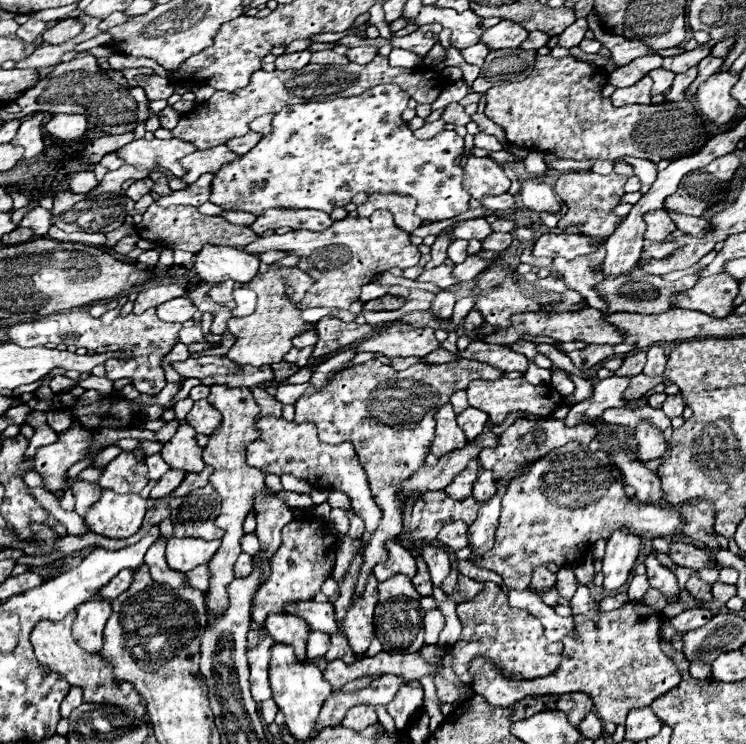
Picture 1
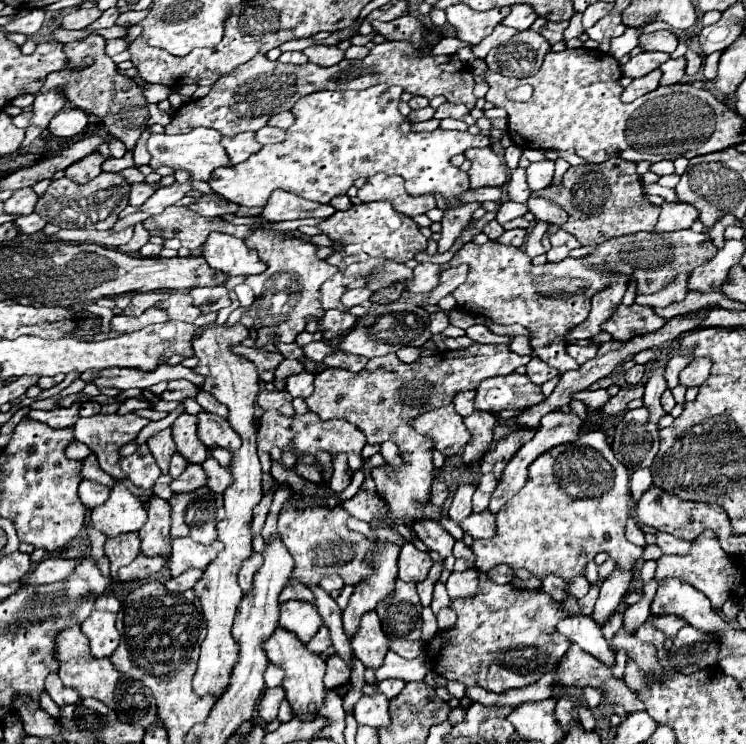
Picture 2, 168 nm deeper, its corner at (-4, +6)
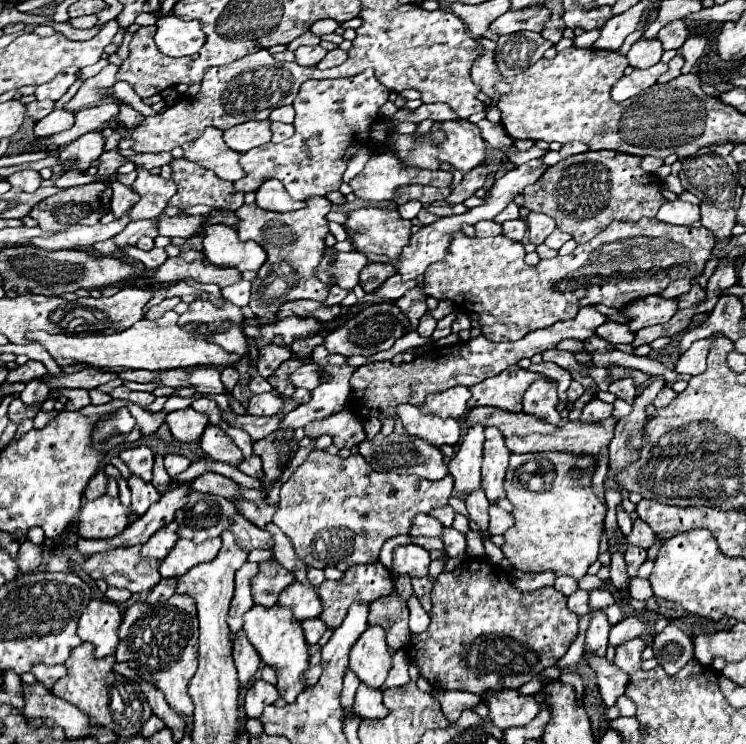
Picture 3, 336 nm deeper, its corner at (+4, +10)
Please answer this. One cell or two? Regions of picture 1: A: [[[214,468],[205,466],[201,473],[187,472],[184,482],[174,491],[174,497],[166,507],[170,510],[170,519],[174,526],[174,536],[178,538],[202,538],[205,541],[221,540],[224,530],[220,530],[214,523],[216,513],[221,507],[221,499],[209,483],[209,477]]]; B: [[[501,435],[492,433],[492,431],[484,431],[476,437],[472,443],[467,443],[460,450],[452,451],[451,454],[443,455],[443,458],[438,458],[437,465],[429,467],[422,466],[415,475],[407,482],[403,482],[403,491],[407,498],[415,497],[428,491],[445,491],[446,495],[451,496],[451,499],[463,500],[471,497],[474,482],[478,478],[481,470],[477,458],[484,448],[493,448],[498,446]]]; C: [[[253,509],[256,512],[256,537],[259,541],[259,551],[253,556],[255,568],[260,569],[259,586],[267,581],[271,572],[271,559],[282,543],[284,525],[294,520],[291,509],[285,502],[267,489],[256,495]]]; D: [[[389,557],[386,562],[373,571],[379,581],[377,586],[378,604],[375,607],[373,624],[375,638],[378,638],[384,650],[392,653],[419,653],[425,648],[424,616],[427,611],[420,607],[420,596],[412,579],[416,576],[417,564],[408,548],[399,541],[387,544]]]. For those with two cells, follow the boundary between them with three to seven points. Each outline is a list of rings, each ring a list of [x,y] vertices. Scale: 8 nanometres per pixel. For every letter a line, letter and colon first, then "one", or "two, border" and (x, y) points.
A: two, border (208, 484), (192, 490), (177, 496)
B: two, border (476, 458), (474, 457), (443, 490)
C: one
D: two, border (411, 579), (405, 574), (396, 573), (379, 582)

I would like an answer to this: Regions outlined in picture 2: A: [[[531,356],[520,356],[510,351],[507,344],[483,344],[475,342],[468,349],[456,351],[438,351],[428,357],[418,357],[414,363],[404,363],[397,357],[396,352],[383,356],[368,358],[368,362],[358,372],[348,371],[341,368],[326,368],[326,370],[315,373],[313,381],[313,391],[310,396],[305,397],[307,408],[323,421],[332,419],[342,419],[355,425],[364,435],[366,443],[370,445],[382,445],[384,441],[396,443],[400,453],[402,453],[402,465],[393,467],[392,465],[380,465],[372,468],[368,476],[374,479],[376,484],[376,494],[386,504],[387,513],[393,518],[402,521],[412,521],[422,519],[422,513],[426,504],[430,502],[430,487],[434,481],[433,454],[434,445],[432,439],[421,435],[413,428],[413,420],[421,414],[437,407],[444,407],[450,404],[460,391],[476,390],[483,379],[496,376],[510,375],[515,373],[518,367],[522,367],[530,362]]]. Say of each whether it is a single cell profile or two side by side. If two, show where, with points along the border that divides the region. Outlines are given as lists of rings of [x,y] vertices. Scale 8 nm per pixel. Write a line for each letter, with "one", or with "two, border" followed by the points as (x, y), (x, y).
A: one

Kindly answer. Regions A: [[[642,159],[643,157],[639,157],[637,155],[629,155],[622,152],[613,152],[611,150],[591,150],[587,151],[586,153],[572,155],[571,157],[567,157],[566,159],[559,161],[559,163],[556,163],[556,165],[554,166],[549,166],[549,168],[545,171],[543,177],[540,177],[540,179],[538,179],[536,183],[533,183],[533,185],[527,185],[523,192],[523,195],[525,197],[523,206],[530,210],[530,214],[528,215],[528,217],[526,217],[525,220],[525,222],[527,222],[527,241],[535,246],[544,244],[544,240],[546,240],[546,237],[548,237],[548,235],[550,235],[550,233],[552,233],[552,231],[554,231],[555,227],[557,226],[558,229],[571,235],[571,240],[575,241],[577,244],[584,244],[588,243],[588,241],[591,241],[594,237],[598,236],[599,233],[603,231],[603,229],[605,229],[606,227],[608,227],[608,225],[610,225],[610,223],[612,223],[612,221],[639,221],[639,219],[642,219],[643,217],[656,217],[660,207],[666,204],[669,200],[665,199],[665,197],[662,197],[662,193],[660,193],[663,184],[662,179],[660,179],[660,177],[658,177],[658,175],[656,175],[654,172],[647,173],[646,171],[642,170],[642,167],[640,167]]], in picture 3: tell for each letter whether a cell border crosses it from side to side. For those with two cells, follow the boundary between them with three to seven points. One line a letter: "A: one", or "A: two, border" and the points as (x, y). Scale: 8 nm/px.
A: two, border (530, 212), (543, 212), (557, 225)

